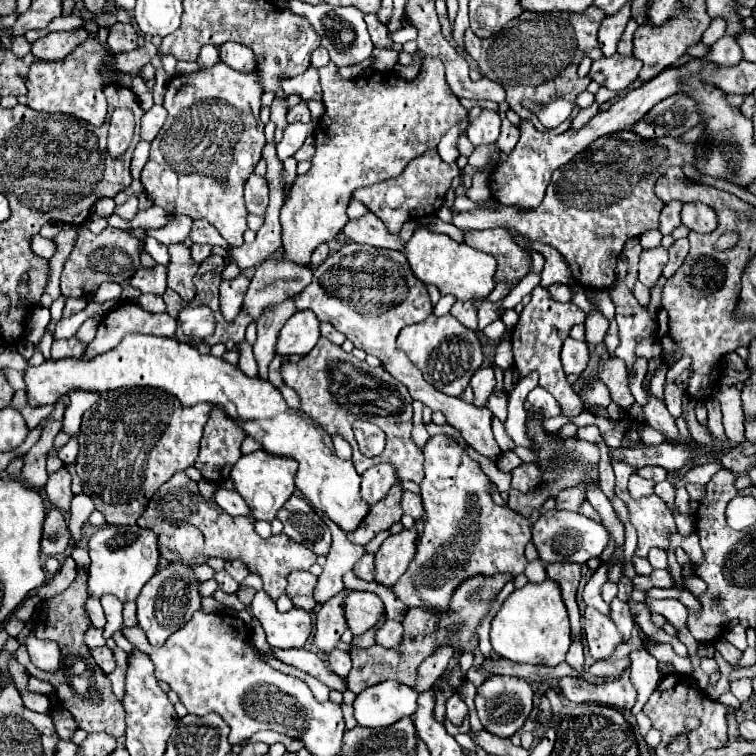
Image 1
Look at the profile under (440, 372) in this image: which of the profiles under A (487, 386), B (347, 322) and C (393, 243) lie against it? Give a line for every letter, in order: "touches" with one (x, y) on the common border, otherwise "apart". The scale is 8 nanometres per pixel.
A: touches (473, 374)
B: touches (415, 365)
C: apart

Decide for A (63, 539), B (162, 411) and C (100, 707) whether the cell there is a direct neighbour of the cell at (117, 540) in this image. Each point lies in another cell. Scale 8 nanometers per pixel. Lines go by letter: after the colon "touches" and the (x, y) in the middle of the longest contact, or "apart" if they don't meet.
A: apart
B: touches (121, 525)
C: touches (86, 586)

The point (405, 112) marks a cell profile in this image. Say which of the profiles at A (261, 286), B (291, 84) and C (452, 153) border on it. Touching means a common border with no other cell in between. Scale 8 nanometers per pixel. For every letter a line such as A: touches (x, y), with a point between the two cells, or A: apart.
A: touches (293, 261)
B: touches (319, 83)
C: touches (448, 129)

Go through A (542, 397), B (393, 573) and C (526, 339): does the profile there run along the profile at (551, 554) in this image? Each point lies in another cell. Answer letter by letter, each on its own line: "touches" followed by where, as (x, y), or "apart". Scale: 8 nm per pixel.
A: apart
B: apart
C: apart

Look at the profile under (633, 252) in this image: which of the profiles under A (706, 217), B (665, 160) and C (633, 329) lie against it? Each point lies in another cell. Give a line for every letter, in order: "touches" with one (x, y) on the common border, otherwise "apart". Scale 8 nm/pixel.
A: apart
B: touches (627, 241)
C: touches (626, 286)

